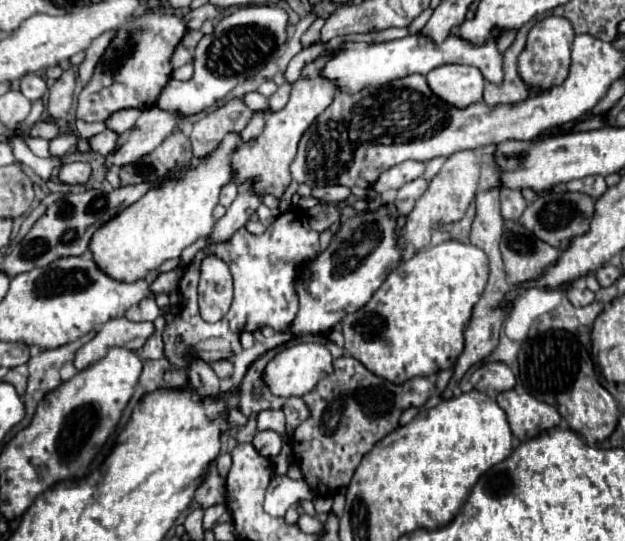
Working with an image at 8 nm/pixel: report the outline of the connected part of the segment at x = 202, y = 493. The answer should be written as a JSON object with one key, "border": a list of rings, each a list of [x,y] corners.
{"border":[[[217,459],[209,463],[201,485],[195,489],[195,501],[203,509],[217,503],[225,503],[225,479],[217,473]]]}

